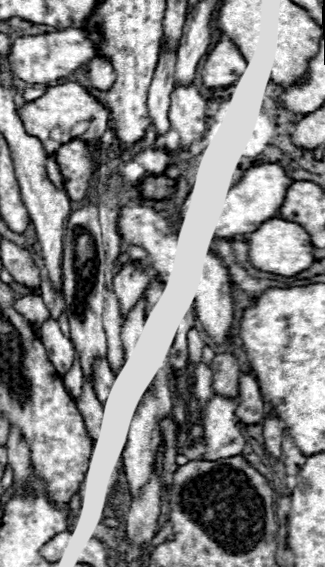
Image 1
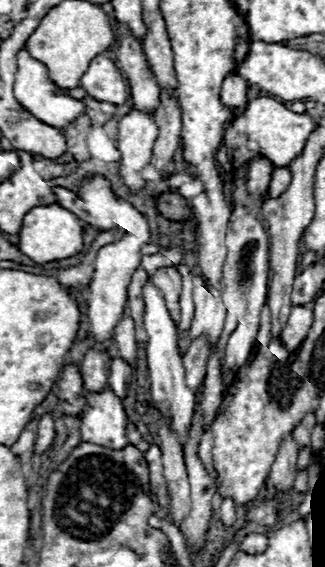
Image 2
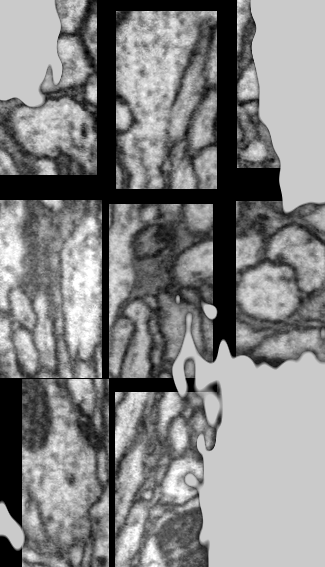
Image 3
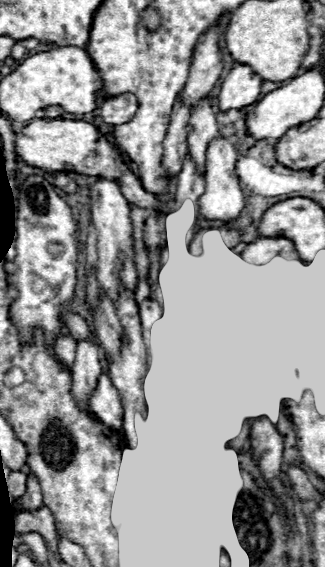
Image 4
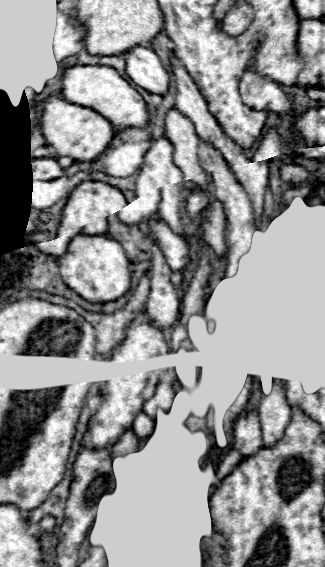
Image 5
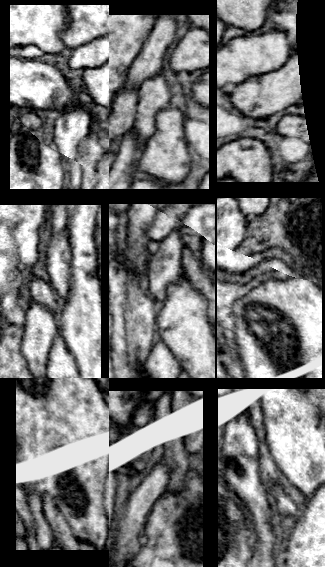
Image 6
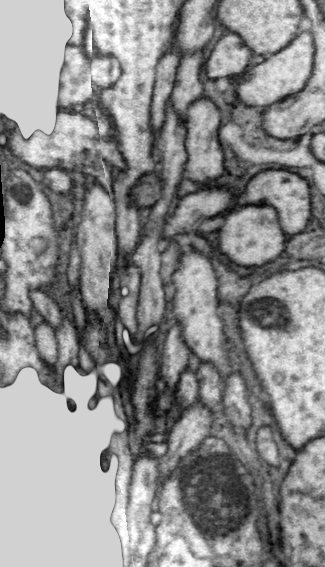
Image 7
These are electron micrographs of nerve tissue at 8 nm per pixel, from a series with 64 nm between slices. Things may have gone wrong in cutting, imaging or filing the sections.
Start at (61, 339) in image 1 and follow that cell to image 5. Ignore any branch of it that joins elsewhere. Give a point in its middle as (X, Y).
(246, 439)

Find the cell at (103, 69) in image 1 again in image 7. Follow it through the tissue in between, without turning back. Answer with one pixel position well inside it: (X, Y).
(105, 71)

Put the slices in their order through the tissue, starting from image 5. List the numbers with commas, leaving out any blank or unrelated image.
5, 6, 4, 7, 3, 2, 1

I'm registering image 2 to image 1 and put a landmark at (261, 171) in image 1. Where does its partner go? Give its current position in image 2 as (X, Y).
(96, 176)

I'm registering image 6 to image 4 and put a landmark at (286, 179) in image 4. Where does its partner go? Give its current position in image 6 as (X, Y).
(241, 122)

